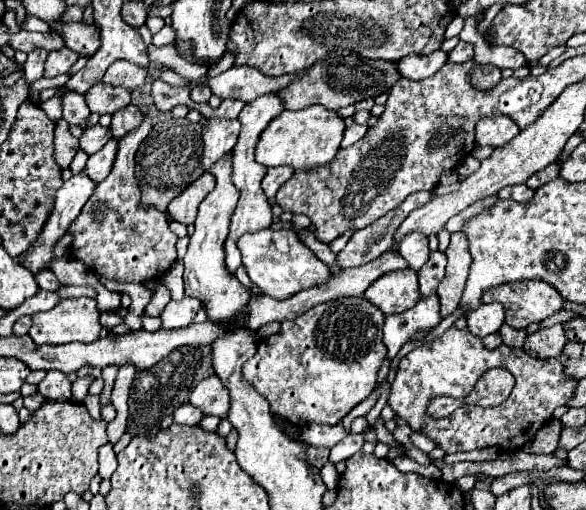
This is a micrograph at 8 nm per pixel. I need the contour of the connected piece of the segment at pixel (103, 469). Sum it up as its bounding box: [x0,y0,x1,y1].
[99,444,117,480]

